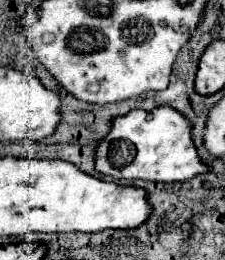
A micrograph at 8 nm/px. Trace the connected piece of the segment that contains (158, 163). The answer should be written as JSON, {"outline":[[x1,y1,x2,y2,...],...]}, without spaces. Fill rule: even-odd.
{"outline":[[171,106,155,110,131,110,111,120,111,130,95,146,95,170,119,180,151,180,151,182,183,182,209,170,197,156,191,142,191,124]]}

